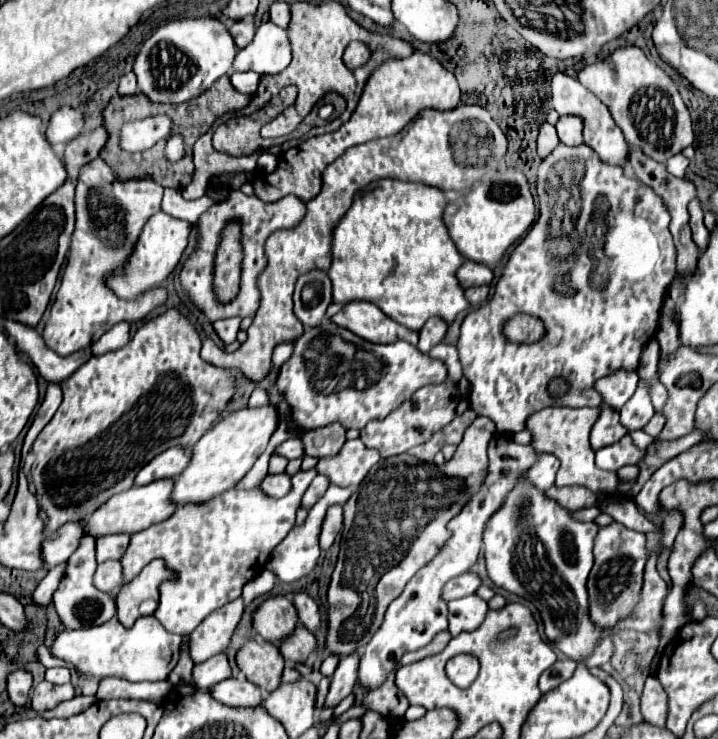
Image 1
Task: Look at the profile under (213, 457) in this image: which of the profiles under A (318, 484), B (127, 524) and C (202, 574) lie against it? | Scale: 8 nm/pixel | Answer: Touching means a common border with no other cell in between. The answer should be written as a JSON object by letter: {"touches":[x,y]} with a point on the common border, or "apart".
{"A":"apart","B":{"touches":[170,494]},"C":{"touches":[207,501]}}

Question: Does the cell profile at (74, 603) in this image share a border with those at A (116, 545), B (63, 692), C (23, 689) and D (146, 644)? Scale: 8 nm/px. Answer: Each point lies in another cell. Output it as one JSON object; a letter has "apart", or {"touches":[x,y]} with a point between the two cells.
{"A":{"touches":[95,551]},"B":"apart","C":"apart","D":{"touches":[90,625]}}

